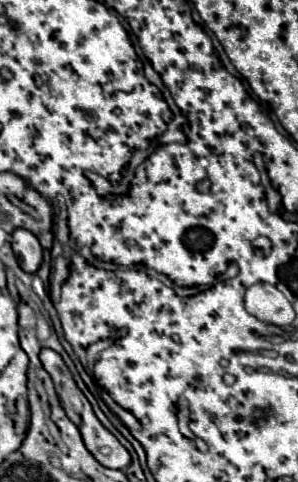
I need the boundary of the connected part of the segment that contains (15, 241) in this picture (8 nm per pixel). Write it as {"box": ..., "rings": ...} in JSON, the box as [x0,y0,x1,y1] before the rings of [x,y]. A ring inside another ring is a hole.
{"box":[11,230,43,274],"rings":[[[15,230],[11,234],[11,246],[19,260],[19,266],[27,274],[35,274],[43,262],[43,248],[39,240],[29,230]]]}

